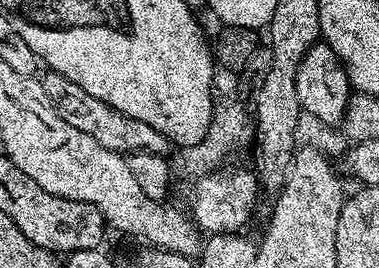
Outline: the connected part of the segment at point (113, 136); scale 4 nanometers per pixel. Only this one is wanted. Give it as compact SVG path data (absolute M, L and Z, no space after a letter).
M44 73L41 81L45 88L45 96L49 96L61 120L85 132L85 136L93 136L93 140L97 140L101 148L109 148L124 156L141 153L166 155L168 153L169 143L166 136L157 132L157 128L149 128L145 120L133 120L133 116L125 116L125 112L117 112L117 108L105 104L105 100L97 100L97 96L89 96L89 92L81 88L81 84L73 84L73 80L60 74Z

